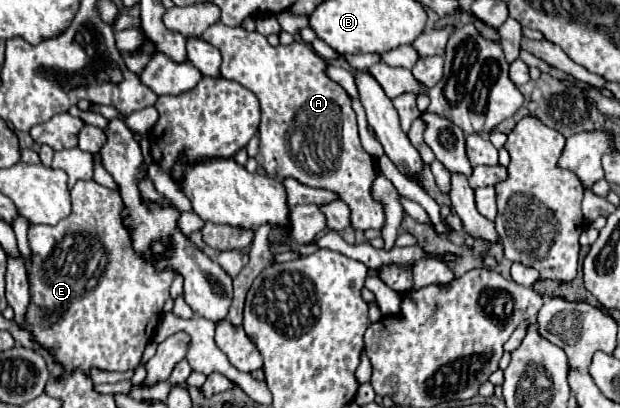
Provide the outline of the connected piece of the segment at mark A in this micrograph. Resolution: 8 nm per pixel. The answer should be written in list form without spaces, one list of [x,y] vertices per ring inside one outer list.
[[[215,23],[205,33],[203,39],[221,51],[221,77],[233,79],[253,91],[261,103],[261,125],[259,125],[259,139],[261,147],[257,153],[257,163],[269,173],[277,177],[293,177],[303,185],[321,187],[339,195],[341,201],[347,203],[351,209],[351,225],[353,229],[383,229],[385,227],[385,207],[373,199],[371,185],[375,181],[375,161],[359,141],[357,119],[351,107],[351,97],[347,91],[327,77],[325,67],[327,63],[309,49],[305,43],[291,43],[287,47],[277,45],[271,47],[267,39],[257,31],[245,31],[243,27],[229,27]]]

